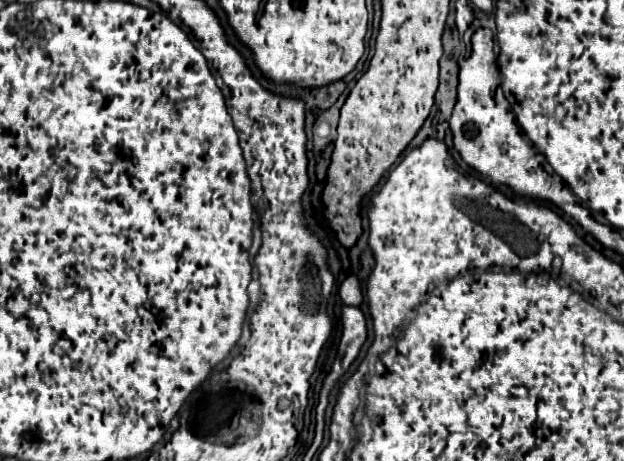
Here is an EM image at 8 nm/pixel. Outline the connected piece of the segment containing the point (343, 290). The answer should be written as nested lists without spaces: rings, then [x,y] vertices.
[[[348,276],[341,282],[339,296],[344,305],[358,307],[362,303],[362,287],[356,276]]]

